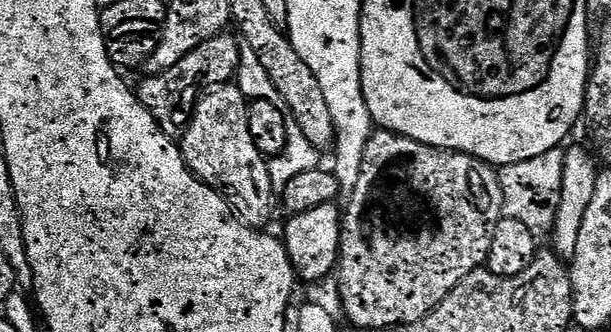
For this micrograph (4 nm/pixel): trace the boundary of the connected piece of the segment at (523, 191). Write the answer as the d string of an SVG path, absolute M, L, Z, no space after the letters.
M562 147L549 150L537 158L525 162L505 164L498 169L501 192L504 195L506 219L525 222L536 234L550 233L555 225L558 207L561 204L562 174L565 170L565 156Z

